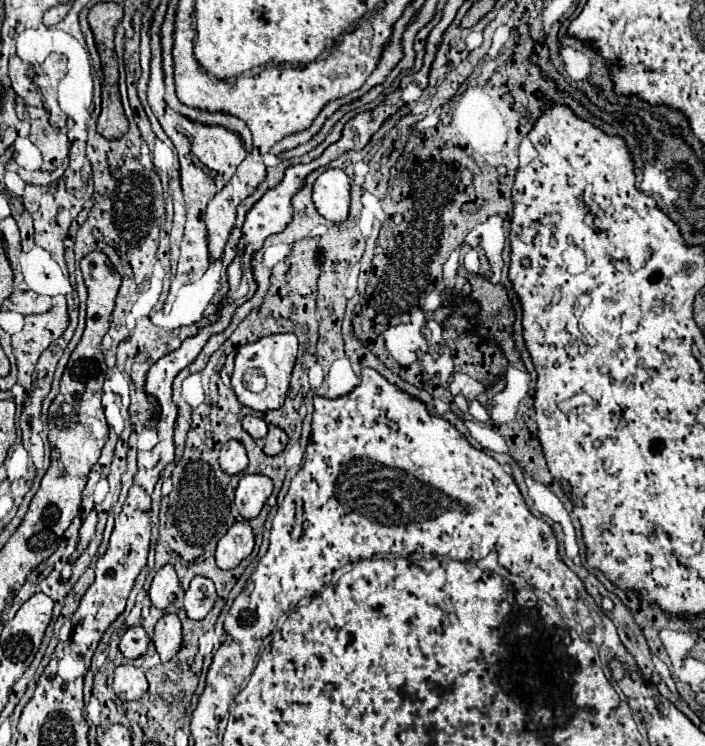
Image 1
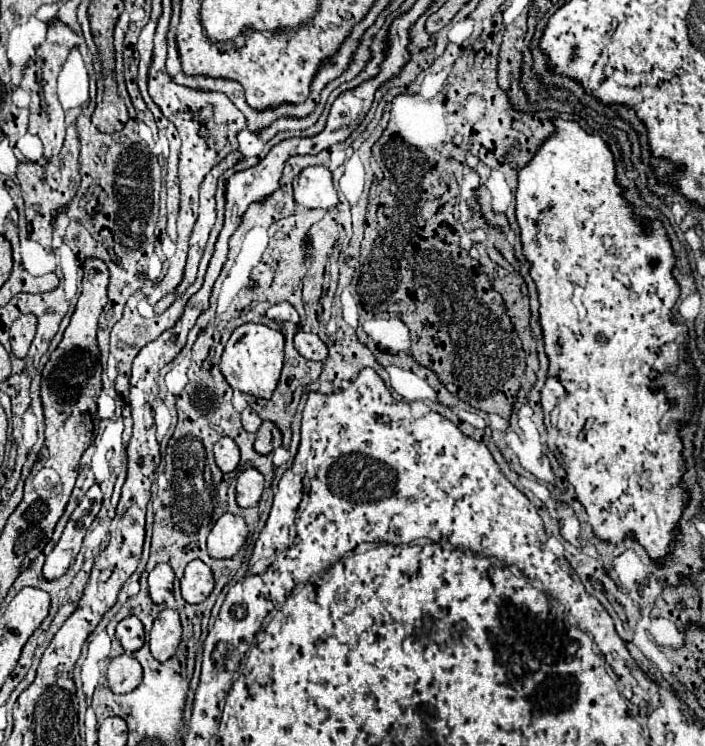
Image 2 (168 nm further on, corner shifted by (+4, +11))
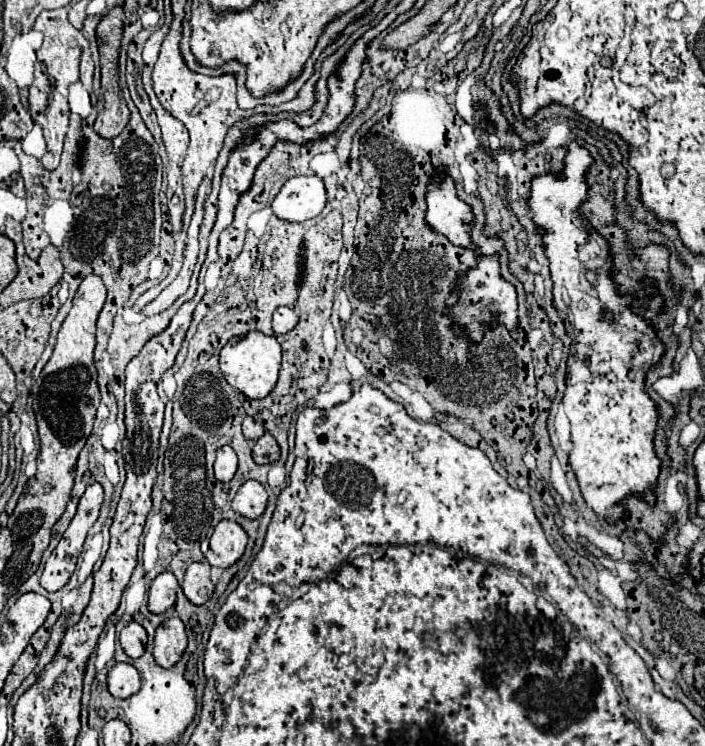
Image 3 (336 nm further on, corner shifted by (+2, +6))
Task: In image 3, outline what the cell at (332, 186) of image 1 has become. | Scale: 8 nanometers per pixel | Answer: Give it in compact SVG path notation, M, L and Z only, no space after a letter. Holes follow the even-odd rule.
M317 176L289 178L281 192L273 198L271 210L277 218L287 222L303 222L315 218L327 202L327 192Z

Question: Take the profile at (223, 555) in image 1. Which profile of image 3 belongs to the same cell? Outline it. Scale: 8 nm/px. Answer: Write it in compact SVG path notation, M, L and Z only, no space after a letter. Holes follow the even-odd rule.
M221 520L213 530L213 536L209 540L209 552L205 556L211 566L229 568L243 556L245 546L247 532L237 522Z

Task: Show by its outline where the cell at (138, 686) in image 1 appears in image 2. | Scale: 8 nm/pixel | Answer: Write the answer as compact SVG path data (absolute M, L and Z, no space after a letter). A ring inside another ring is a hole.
M123 653L109 663L107 683L113 693L131 693L139 687L143 677L143 669L139 661L131 653Z

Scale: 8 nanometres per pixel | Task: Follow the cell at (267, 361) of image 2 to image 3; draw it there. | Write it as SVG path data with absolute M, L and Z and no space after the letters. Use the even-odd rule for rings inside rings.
M247 332L245 336L233 338L227 342L221 350L219 360L221 372L225 380L239 392L243 392L247 398L265 398L277 382L279 368L281 368L281 346L273 336L265 336L263 332Z

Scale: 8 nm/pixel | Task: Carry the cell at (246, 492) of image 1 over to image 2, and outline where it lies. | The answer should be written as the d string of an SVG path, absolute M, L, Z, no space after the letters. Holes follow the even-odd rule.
M245 469L237 477L237 503L239 507L255 507L263 495L265 479L257 469Z

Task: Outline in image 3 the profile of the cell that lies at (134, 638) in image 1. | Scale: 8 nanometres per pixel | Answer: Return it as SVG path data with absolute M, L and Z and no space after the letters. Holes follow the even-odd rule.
M131 622L127 624L121 634L119 634L119 642L125 650L125 654L129 658L139 658L145 652L145 644L147 644L147 632L141 624Z

